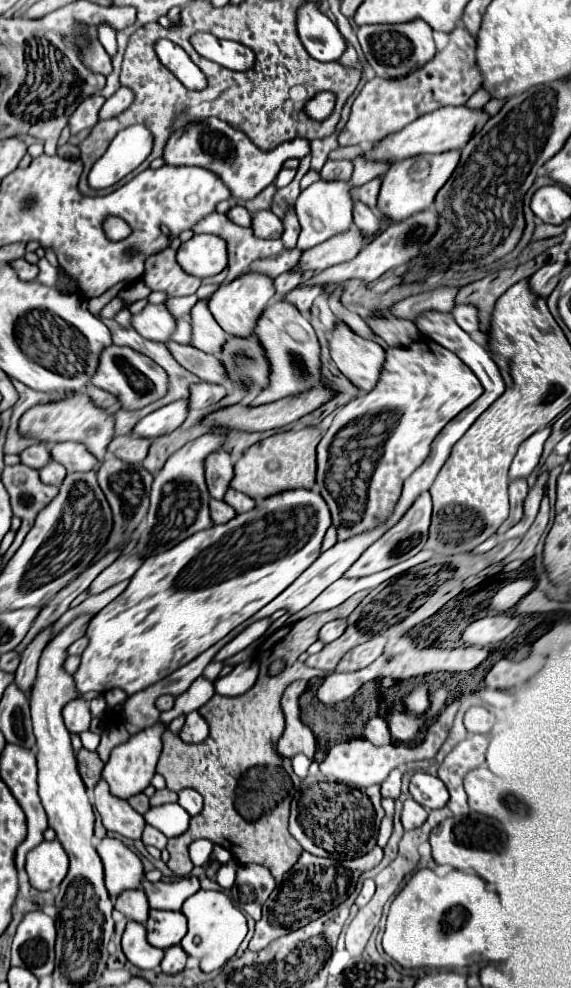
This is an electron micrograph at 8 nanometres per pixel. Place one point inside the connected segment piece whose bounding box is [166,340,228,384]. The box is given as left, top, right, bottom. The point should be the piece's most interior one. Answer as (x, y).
(207, 367)

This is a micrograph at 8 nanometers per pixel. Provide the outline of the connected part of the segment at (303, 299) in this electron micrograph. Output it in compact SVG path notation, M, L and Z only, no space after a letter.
M318 284L318 286L300 286L300 288L294 288L292 292L288 292L286 300L292 302L298 310L310 310L314 298L322 292L324 292L322 284Z

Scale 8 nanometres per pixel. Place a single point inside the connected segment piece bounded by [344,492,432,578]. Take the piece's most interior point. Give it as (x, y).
(407, 537)

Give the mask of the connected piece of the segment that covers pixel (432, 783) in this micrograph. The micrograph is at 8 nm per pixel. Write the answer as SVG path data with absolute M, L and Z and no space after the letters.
M416 772L412 776L412 780L410 780L410 794L426 810L442 808L448 802L448 798L450 798L444 782L438 776L430 776L426 772Z

